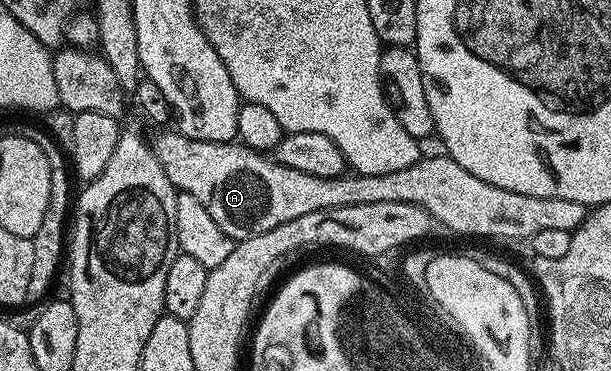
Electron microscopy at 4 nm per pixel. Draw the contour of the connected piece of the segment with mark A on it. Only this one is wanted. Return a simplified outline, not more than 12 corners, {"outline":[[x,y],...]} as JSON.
{"outline":[[154,139],[165,176],[233,240],[308,212],[417,204],[475,238],[571,232],[577,200],[457,160],[309,176],[242,144]]}

